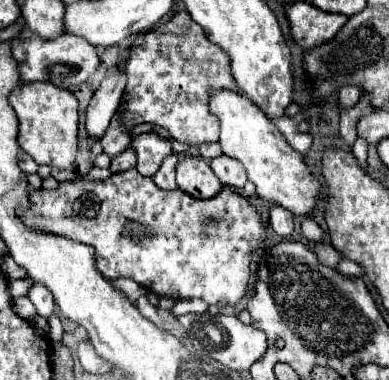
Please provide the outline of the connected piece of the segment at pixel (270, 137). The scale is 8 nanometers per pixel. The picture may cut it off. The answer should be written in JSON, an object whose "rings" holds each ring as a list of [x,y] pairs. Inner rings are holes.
{"rings":[[[210,90],[210,112],[220,120],[222,152],[240,160],[246,168],[248,180],[256,186],[256,194],[272,204],[288,208],[294,214],[308,214],[320,194],[320,184],[304,164],[304,158],[292,150],[274,122],[248,100],[244,94],[232,90]]]}

